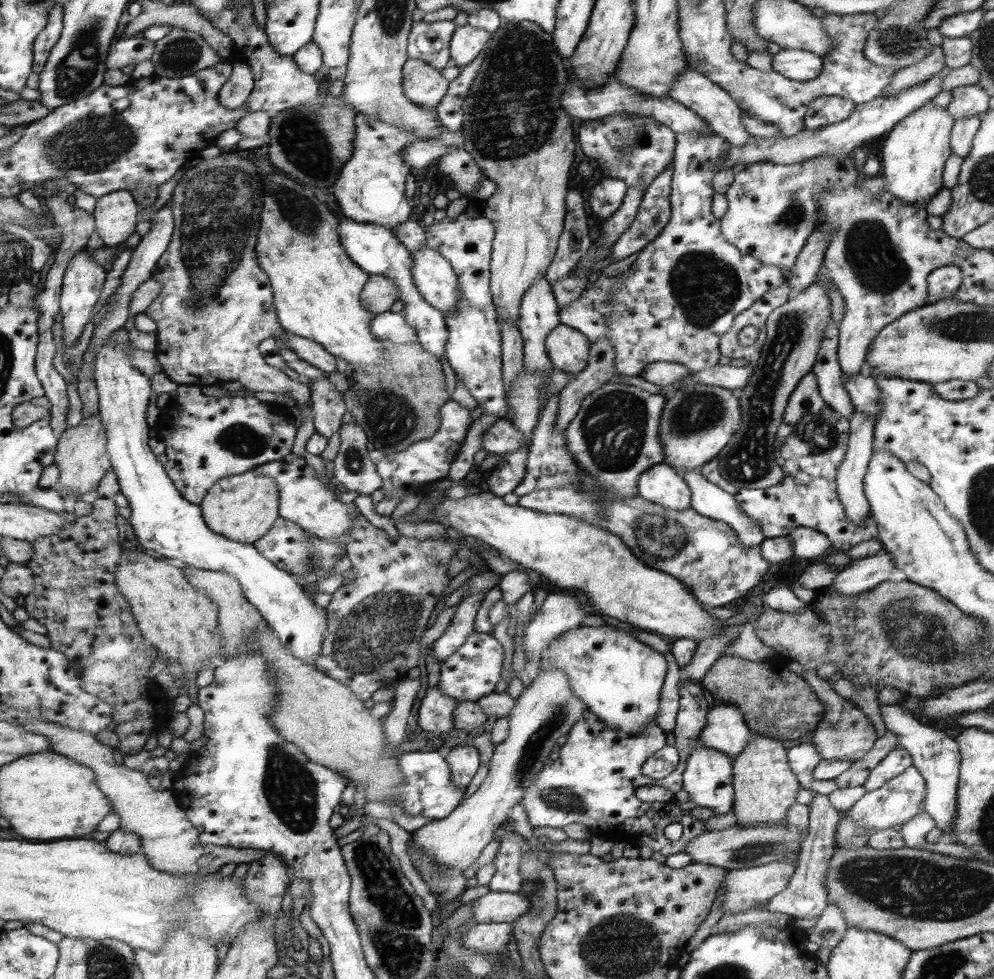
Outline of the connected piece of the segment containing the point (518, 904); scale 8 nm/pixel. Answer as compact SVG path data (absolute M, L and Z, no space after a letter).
M494 893L470 902L473 906L473 917L477 923L512 923L530 912L530 900L522 893Z

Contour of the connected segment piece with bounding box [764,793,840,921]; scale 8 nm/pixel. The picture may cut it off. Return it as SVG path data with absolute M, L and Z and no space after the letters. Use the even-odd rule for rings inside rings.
M814 793L813 799L807 804L809 809L809 826L805 833L805 838L801 842L799 850L799 861L789 880L788 886L782 891L770 898L764 908L768 912L782 912L788 914L794 921L798 918L818 918L822 911L828 906L829 898L825 878L827 877L830 859L835 855L837 847L835 846L835 832L840 822L840 811L836 810L829 801L828 795Z

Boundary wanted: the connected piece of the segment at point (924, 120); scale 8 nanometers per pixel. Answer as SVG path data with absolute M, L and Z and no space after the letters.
M926 103L903 118L892 130L882 146L880 174L887 182L887 190L908 206L925 208L943 188L943 168L951 151L951 130L955 118L936 103Z

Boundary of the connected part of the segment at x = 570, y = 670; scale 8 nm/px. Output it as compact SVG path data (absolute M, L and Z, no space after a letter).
M580 625L573 628L558 638L549 642L547 650L542 652L541 670L560 668L568 677L570 689L588 711L592 712L598 720L606 726L622 733L636 734L650 726L650 722L656 722L656 716L660 714L660 692L667 672L667 660L660 652L636 639L632 634L624 630L616 630L612 626L592 627Z

